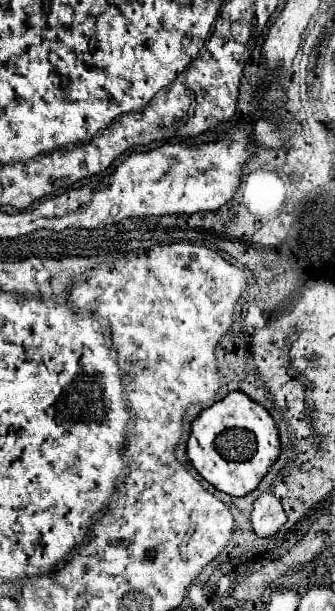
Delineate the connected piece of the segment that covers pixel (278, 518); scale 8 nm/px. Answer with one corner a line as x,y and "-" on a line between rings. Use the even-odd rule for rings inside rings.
271,492
261,494
255,500
251,522
253,522
255,534
261,538
269,538
269,536
277,534
279,528
287,522
287,514
281,506
281,500

